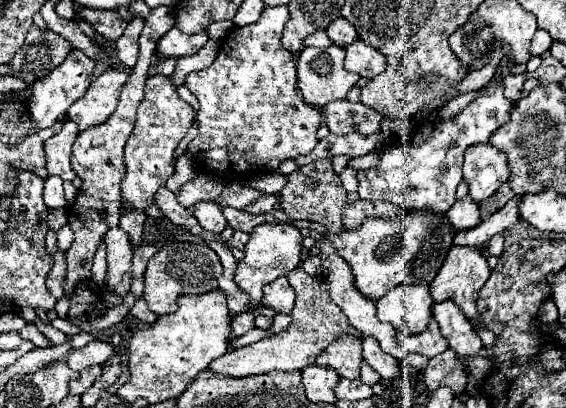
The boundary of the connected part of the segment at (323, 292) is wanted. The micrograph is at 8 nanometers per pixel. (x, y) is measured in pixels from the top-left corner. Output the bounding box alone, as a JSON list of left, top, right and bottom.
[209,268,361,378]

